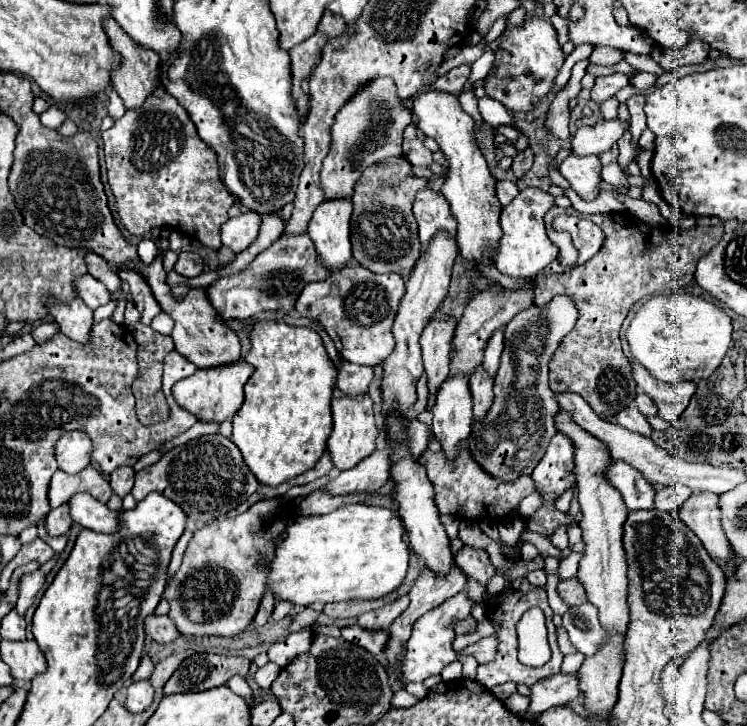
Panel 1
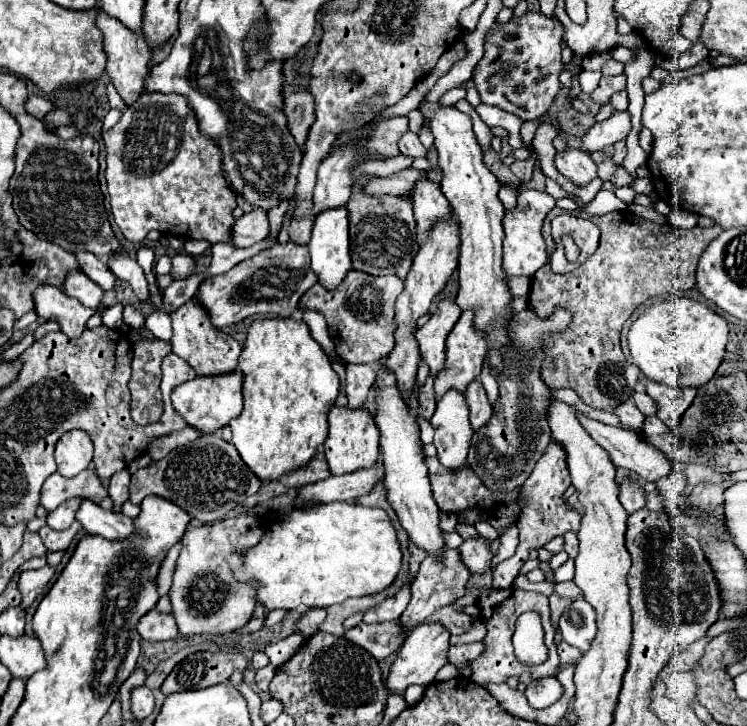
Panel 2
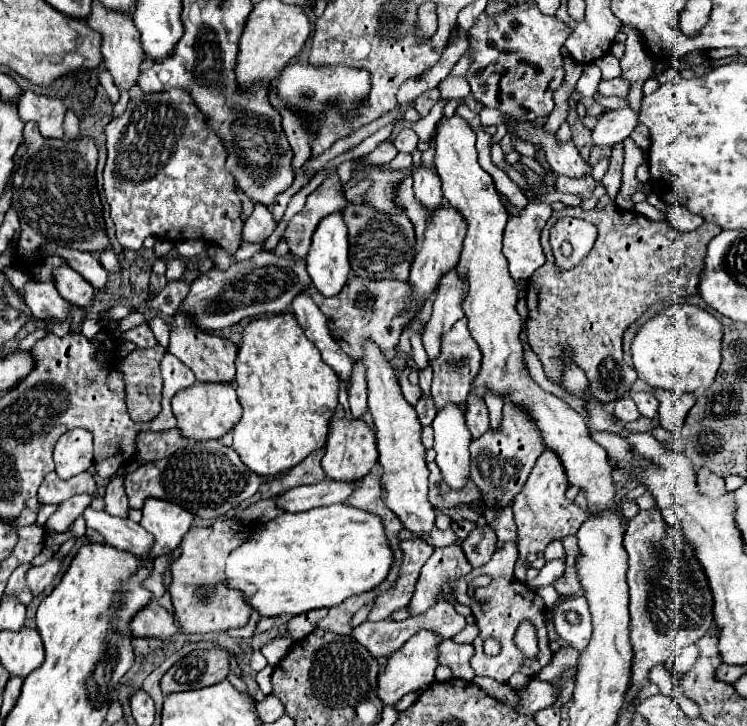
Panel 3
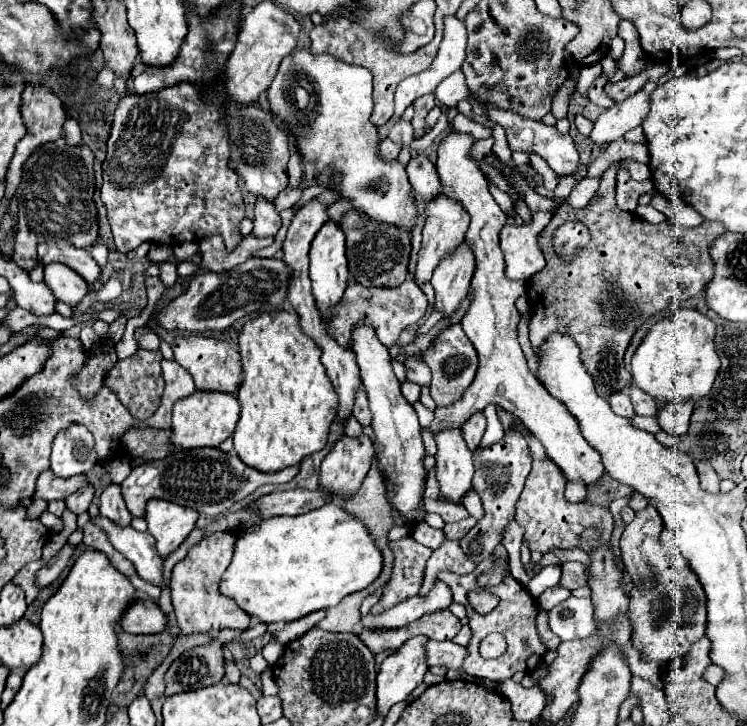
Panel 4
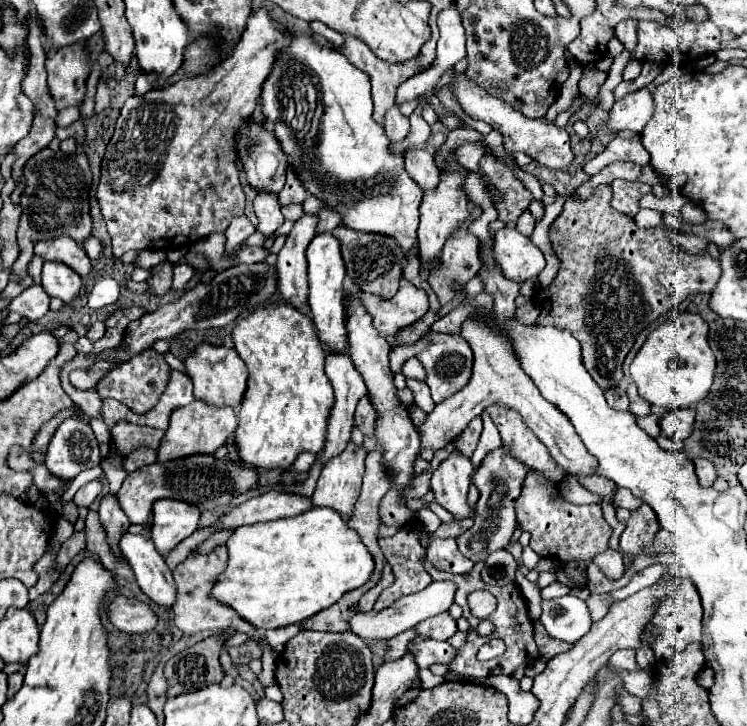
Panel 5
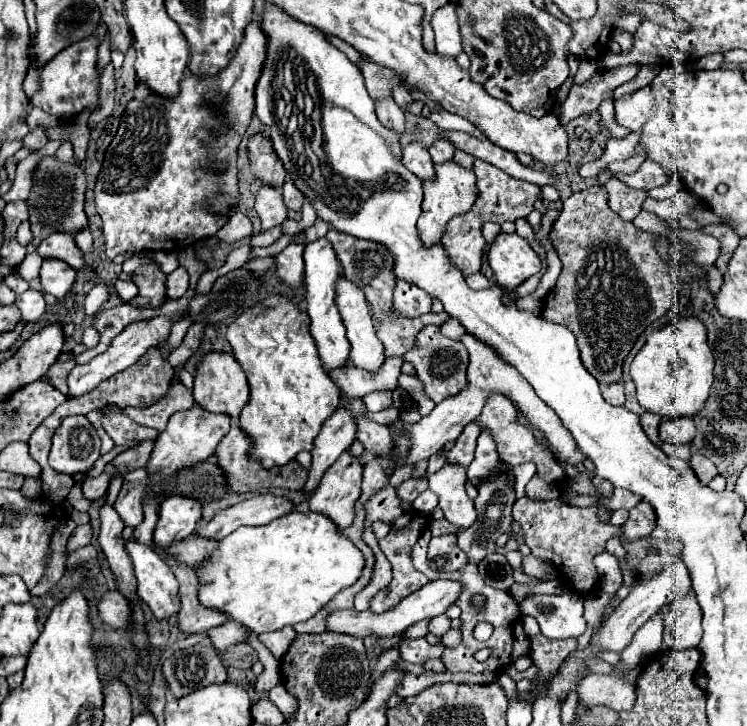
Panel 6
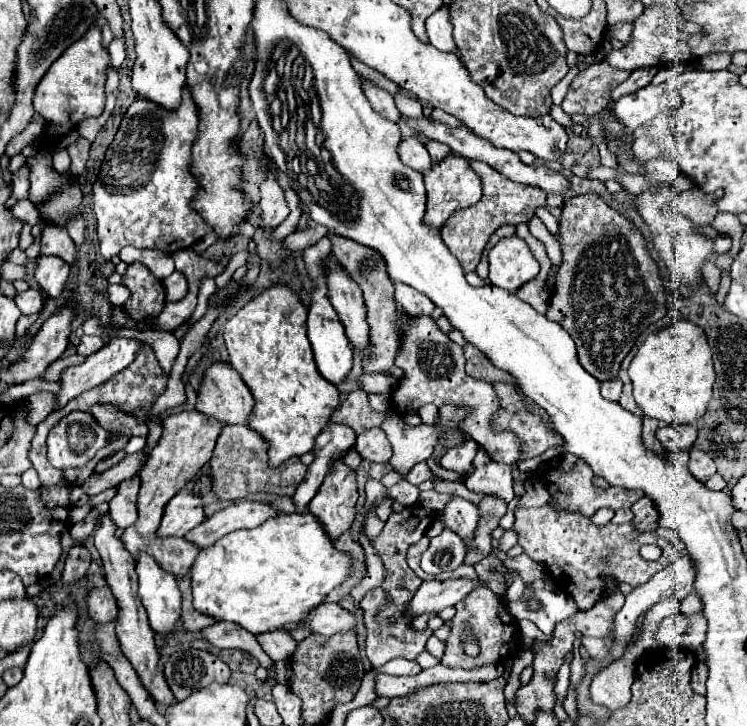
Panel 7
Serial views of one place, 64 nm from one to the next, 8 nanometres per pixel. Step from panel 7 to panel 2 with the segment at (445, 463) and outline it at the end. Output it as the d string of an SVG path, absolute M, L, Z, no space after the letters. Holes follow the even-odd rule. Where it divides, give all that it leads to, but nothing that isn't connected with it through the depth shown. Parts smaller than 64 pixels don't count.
M472 382L466 390L466 402L470 408L470 424L474 430L480 430L492 418L492 406L488 404L482 382Z

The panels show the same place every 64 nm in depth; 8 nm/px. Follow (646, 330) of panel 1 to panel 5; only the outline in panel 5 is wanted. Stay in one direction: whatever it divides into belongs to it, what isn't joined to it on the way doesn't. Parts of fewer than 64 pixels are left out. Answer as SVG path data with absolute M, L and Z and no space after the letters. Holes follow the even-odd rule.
M682 314L676 320L663 322L648 336L630 364L630 374L638 386L638 394L650 406L670 412L704 400L712 386L714 368L716 358L708 344L708 324L698 314Z

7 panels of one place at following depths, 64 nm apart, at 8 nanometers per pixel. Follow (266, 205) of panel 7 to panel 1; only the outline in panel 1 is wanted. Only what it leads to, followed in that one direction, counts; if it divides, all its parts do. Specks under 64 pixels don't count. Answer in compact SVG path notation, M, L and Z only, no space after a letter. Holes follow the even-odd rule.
M244 212L238 218L230 218L222 226L222 244L228 246L232 252L246 250L260 232L262 214L258 212Z

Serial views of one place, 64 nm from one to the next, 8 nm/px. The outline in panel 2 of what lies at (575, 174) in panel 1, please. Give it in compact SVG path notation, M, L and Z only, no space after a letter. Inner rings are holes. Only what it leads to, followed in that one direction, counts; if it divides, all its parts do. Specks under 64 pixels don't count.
M564 148L562 152L556 152L554 166L562 176L570 178L578 186L586 186L596 178L596 164L592 162L590 154L576 148Z

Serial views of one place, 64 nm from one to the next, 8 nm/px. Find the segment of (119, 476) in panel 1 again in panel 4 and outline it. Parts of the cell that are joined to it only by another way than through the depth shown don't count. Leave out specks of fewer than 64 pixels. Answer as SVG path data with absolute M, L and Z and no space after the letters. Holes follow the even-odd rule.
M110 484L102 496L100 496L100 516L112 520L114 524L118 526L128 526L132 516L130 512L126 510L126 504L122 500L122 492L120 492L120 486L116 484Z

